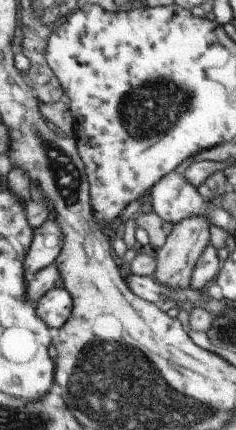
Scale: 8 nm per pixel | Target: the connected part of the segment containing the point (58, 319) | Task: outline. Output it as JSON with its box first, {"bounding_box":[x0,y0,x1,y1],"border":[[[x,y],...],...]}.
{"bounding_box":[37,287,75,331],"border":[[[66,287],[54,289],[46,293],[46,295],[39,300],[38,305],[37,311],[39,316],[45,319],[46,324],[48,324],[53,331],[62,328],[70,320],[75,307],[73,294]]]}

